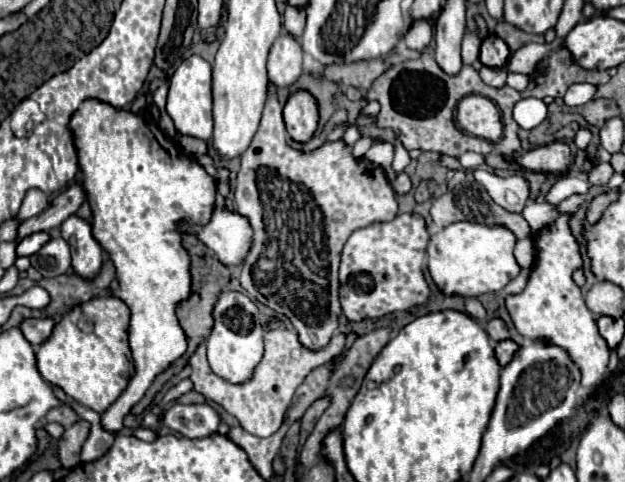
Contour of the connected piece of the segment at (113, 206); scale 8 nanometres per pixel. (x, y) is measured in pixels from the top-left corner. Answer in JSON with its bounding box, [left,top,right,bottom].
[71,100,215,432]

